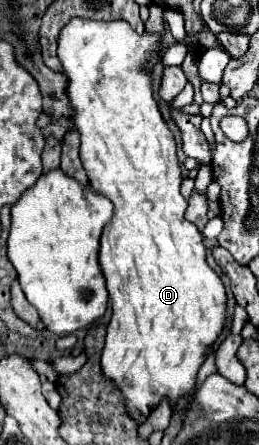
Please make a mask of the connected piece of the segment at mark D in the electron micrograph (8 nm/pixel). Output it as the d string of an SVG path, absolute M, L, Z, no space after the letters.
M82 17L72 19L60 31L60 37L58 37L58 57L60 57L62 65L64 65L64 75L68 77L68 97L70 97L72 107L74 107L74 125L78 127L80 141L82 141L82 145L80 145L80 159L82 159L82 165L84 165L84 169L88 173L90 187L96 193L100 193L104 197L110 197L110 201L114 205L112 223L106 225L104 231L102 231L100 257L98 257L102 275L106 279L106 289L108 289L108 295L110 295L110 305L112 305L112 319L110 319L110 325L108 325L106 347L104 347L104 353L102 353L102 373L106 375L106 379L116 383L118 391L124 397L124 405L126 405L128 413L132 415L132 419L138 425L148 421L150 413L160 405L162 399L168 399L172 409L178 409L178 399L182 399L182 397L186 397L188 403L192 401L194 389L196 389L198 369L204 363L206 351L214 345L214 341L222 333L222 329L226 325L226 317L228 317L224 283L214 273L214 269L206 263L206 251L204 251L204 245L202 245L204 237L202 237L202 233L198 231L198 227L194 223L184 219L184 211L186 211L188 203L186 203L186 199L180 193L182 167L180 167L178 157L176 157L176 141L174 141L170 129L166 127L166 123L164 123L164 119L162 119L162 115L158 111L156 99L152 95L152 75L142 71L142 67L146 67L146 53L154 51L156 45L158 45L158 35L150 35L150 33L138 35L126 21L92 21L92 19L82 19Z

